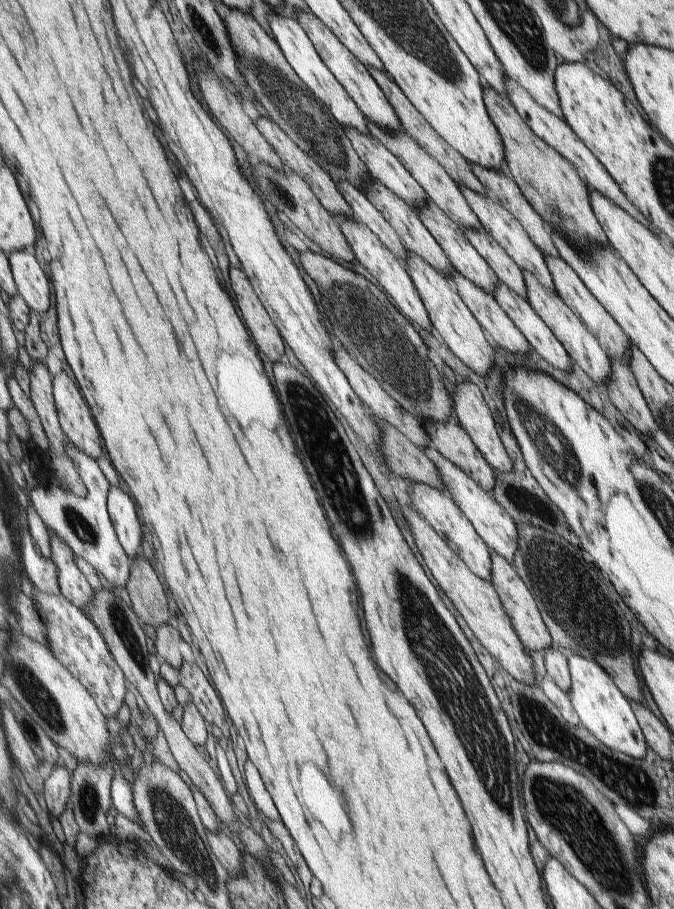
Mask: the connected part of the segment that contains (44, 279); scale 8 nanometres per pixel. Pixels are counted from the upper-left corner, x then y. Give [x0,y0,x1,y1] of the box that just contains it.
[10,250,52,314]

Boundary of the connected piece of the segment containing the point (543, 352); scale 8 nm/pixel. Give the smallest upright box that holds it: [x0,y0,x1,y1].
[492,282,573,372]

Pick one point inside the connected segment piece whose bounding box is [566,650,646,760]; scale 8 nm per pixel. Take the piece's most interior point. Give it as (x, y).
(598, 702)

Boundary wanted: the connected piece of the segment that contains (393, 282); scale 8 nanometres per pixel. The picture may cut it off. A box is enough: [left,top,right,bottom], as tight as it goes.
[339,217,431,330]

